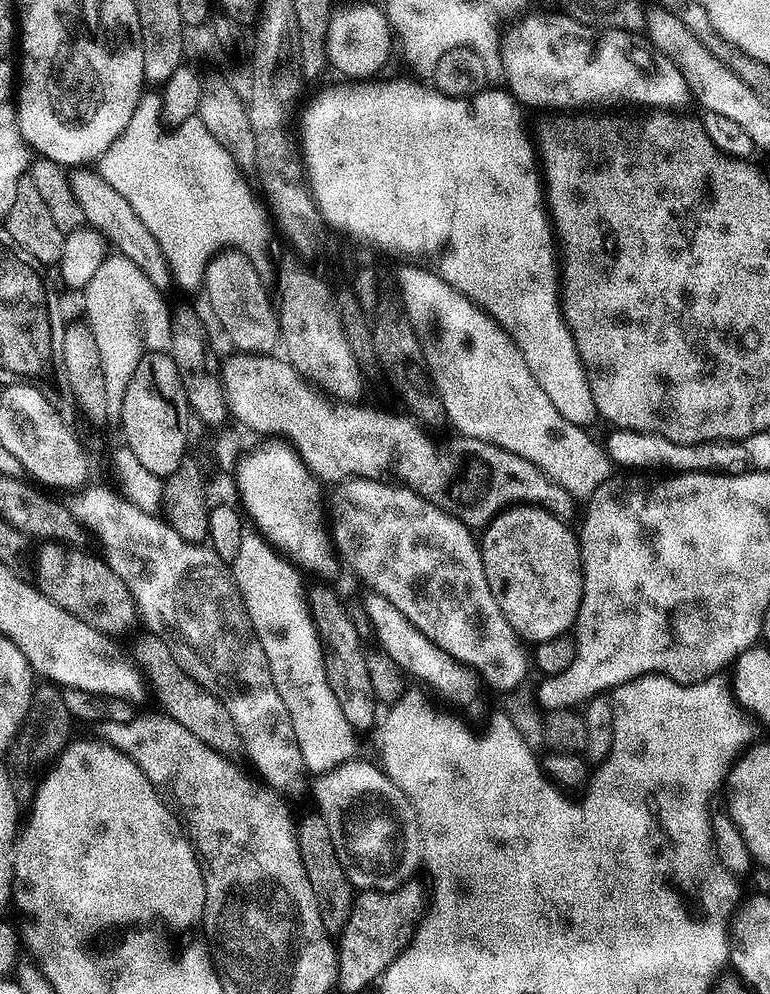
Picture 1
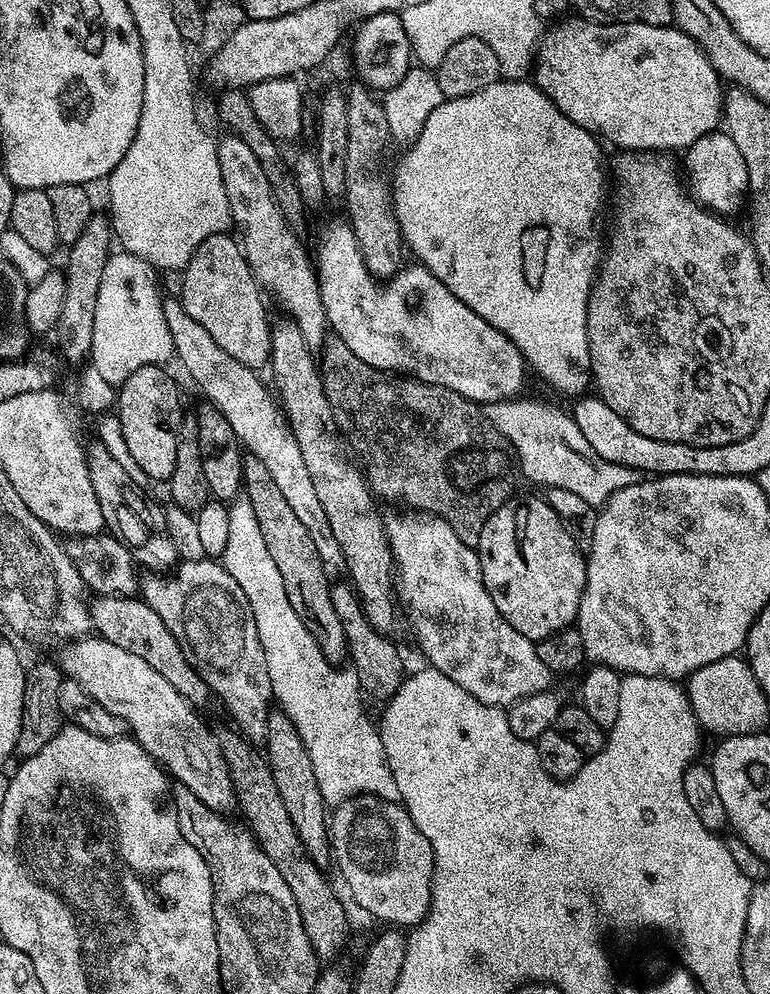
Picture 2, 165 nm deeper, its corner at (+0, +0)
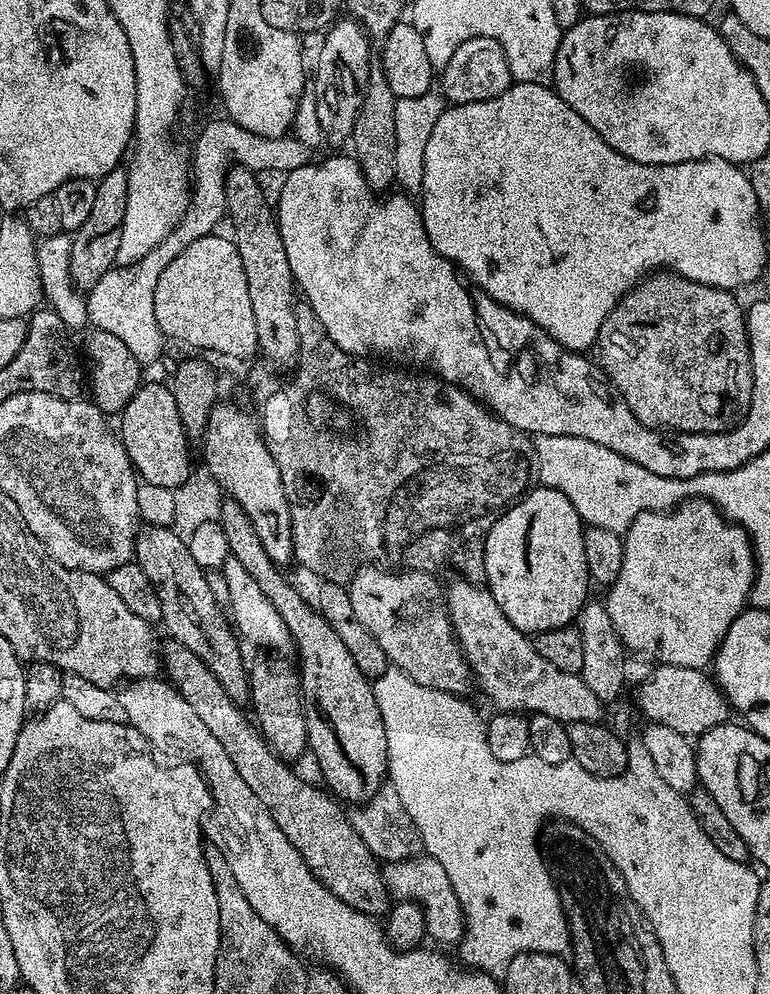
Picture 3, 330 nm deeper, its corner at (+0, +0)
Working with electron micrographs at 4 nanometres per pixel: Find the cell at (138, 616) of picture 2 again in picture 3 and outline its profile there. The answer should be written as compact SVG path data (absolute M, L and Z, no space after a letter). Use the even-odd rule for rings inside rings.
M169 639L167 643L168 645L165 648L163 645L162 648L162 668L165 673L168 671L167 679L173 688L179 690L182 698L186 698L186 703L196 711L198 718L202 718L202 723L208 727L210 734L214 734L214 738L218 738L219 744L226 749L230 762L234 762L238 774L242 774L246 786L250 786L250 790L254 790L255 796L258 797L258 802L262 802L262 806L266 806L266 810L270 810L270 818L274 818L274 822L278 822L278 830L282 830L282 834L286 834L286 838L290 838L290 842L298 850L298 854L302 854L308 869L338 899L346 902L354 911L364 912L373 918L383 917L390 907L390 897L388 888L384 884L382 864L354 830L349 813L347 811L344 813L339 808L341 805L323 787L315 788L310 781L303 780L296 772L291 772L288 769L291 767L272 753L272 747L260 735L260 729L250 719L249 713L241 705L235 704L230 698L230 694L226 694L226 690L222 690L222 682L218 682L218 678L214 678L214 674L210 674L206 662L202 662L202 658L198 658L198 654L194 654L194 650L186 650L186 646L182 646L182 642L174 639Z

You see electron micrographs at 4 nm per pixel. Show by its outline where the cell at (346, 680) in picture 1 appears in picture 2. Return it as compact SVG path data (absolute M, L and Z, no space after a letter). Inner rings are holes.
M249 455L244 461L243 489L246 491L246 499L254 506L258 526L262 526L262 538L266 538L270 558L274 558L274 566L278 566L278 574L282 574L282 586L286 586L286 598L290 598L294 614L302 618L306 630L310 630L324 657L331 664L343 665L350 656L348 629L342 626L342 621L334 610L334 602L330 602L330 576L324 571L322 558L310 538L310 532L302 526L294 510L286 502L285 495L278 490L265 463L256 456Z

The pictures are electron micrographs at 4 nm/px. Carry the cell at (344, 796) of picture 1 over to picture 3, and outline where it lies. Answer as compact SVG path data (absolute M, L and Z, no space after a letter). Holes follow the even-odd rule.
M424 854L419 858L385 863L382 871L389 897L396 900L415 900L424 911L428 936L431 939L436 939L440 944L459 945L464 936L464 911L458 902L458 894L454 894L450 878L446 878L446 870L442 870L442 862Z

